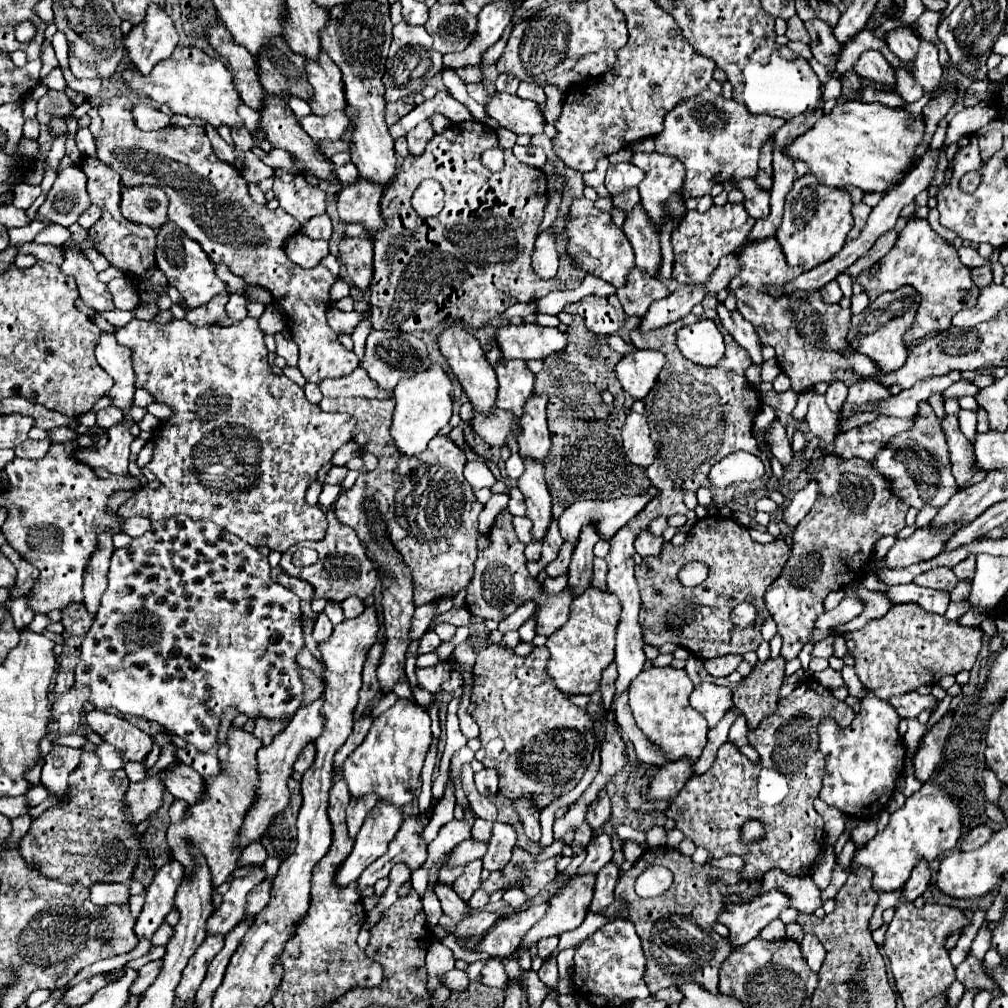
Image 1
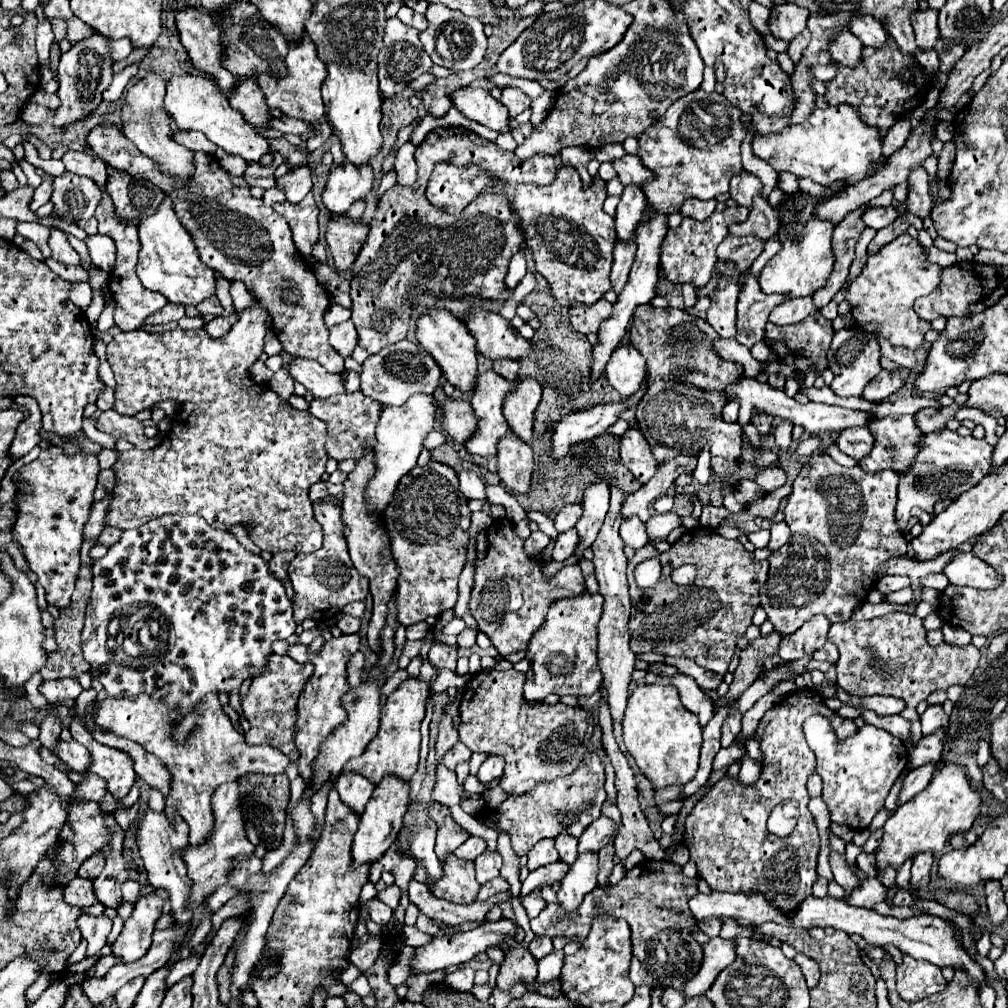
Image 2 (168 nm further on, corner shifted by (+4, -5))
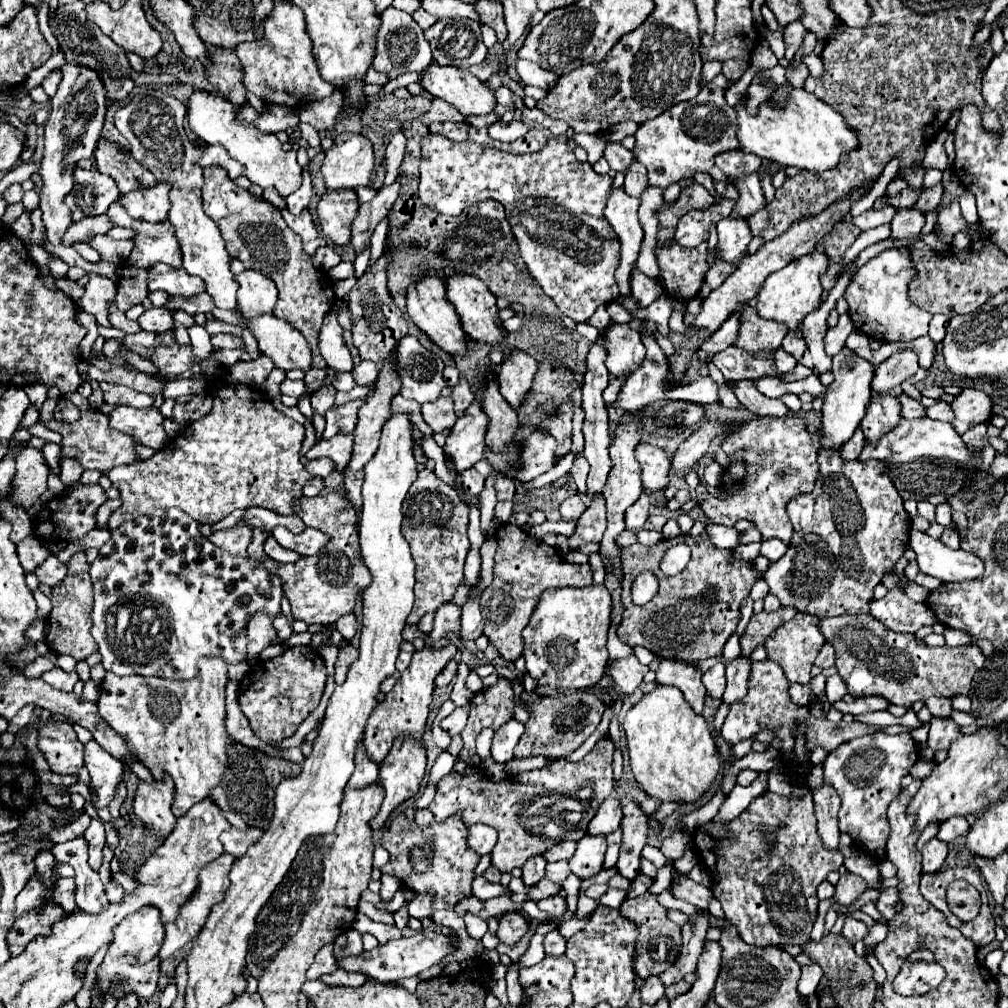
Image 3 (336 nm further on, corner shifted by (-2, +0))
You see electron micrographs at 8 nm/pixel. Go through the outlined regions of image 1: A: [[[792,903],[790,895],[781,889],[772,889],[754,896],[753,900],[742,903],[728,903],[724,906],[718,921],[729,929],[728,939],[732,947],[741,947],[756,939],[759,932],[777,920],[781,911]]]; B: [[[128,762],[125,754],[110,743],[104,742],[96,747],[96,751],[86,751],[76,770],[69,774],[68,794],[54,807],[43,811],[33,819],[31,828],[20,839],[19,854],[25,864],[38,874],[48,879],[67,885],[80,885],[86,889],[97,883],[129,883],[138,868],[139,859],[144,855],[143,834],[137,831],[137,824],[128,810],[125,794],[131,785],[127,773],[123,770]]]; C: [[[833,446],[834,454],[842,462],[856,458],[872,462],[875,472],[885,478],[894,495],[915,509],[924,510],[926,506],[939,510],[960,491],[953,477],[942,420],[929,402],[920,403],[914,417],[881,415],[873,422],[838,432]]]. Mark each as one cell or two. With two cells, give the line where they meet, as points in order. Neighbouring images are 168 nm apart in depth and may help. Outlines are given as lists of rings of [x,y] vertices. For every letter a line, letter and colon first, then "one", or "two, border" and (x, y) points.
A: one
B: two, border (96, 751), (100, 764), (106, 769), (111, 771), (122, 770)
C: two, border (916, 416), (914, 424), (894, 437), (875, 456), (872, 462)

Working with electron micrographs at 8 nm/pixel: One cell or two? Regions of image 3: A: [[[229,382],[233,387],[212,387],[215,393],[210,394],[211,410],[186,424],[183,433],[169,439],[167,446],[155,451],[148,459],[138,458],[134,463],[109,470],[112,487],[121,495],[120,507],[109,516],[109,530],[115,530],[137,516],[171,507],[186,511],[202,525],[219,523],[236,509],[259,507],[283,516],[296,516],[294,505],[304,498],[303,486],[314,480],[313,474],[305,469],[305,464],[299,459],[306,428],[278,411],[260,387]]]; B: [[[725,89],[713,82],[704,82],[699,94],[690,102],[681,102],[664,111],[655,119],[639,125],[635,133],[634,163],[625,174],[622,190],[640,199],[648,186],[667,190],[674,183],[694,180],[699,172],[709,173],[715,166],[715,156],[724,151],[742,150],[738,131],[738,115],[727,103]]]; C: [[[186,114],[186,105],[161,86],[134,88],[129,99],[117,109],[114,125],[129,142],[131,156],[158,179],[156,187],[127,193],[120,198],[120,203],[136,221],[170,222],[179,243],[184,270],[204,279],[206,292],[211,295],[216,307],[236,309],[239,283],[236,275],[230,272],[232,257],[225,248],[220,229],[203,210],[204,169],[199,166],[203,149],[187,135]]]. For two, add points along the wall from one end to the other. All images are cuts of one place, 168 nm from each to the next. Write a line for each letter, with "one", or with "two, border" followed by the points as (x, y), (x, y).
A: one
B: two, border (634, 161), (637, 160), (644, 166), (649, 185)
C: two, border (158, 182), (167, 182), (170, 185), (170, 209), (167, 216), (170, 221)

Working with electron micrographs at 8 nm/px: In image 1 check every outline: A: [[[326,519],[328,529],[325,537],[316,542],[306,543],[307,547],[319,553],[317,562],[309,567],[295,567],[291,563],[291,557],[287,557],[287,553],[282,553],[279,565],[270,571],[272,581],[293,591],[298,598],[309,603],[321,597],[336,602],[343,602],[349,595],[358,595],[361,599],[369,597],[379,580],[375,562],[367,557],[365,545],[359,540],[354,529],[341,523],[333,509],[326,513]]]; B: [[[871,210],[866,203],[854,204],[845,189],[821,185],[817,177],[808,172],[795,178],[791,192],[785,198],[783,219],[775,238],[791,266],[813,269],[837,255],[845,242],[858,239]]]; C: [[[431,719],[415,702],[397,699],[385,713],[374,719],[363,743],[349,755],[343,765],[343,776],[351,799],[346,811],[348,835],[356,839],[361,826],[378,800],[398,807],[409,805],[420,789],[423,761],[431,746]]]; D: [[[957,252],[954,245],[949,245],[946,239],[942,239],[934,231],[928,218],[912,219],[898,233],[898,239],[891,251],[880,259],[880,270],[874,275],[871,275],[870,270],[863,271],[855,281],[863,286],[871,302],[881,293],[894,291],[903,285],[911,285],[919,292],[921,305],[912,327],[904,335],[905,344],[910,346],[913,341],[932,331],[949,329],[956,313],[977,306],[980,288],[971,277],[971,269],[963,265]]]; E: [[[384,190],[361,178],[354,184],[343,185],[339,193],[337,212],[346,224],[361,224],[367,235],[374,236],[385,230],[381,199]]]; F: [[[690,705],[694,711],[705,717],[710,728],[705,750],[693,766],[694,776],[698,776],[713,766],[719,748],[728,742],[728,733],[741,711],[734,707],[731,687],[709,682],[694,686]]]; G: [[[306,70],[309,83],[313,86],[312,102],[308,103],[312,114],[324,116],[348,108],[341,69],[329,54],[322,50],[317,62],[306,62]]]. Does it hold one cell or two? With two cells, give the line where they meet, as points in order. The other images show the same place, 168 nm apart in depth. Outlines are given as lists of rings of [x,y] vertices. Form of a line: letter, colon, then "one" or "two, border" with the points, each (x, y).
A: two, border (278, 565), (288, 575), (297, 576), (308, 582), (312, 586), (313, 595), (316, 598)
B: two, border (854, 204), (851, 207), (852, 226), (846, 234), (846, 241)
C: two, border (351, 798), (358, 800), (365, 794), (373, 793), (378, 799)
D: one
E: one
F: two, border (733, 707), (720, 719), (710, 729)
G: one

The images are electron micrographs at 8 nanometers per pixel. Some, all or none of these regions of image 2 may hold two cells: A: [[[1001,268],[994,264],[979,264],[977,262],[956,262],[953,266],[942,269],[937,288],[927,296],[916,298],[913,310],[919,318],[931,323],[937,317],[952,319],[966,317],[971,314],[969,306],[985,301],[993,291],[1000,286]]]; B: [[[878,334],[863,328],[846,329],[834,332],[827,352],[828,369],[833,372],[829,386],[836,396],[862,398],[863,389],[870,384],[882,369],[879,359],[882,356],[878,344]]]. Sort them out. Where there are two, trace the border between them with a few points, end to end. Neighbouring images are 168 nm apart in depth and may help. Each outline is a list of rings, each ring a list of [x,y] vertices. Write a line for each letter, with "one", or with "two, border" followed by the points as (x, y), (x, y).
A: one
B: one

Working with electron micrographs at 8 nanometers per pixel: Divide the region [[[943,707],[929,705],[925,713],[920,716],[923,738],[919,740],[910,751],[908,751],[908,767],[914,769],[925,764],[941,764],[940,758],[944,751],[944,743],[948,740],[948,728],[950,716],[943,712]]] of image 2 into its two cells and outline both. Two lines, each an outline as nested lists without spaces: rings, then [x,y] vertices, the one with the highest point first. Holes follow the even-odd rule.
[[[929,705],[925,713],[920,716],[920,722],[922,724],[921,732],[923,732],[923,736],[929,736],[929,734],[933,734],[935,730],[943,729],[943,743],[947,743],[950,716],[947,716],[943,711],[942,706]]]
[[[938,729],[929,734],[929,736],[924,736],[919,740],[910,751],[908,751],[908,767],[907,769],[914,769],[925,764],[941,764],[940,758],[942,757],[942,752],[944,751],[944,730]]]

